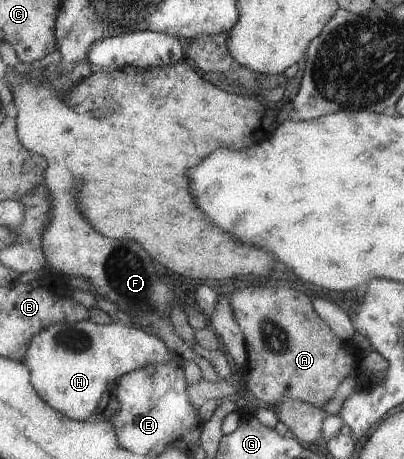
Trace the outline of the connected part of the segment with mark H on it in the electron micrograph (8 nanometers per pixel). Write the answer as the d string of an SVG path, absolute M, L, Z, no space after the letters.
M119 316L109 324L99 324L91 320L78 322L71 320L55 322L47 326L33 338L26 355L26 364L31 368L32 382L41 397L55 409L75 420L83 421L83 419L91 419L95 413L98 413L99 404L107 389L126 373L147 364L165 363L170 355L171 352L163 340L146 333L143 328L134 326L129 320Z

